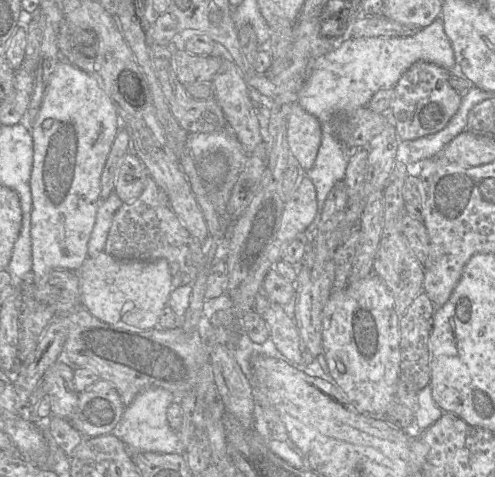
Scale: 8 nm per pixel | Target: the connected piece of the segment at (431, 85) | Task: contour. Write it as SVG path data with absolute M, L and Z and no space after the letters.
M429 62L414 63L394 86L394 99L390 105L388 116L394 125L399 141L408 143L418 138L435 134L441 131L455 115L462 98L449 84L451 73L449 70Z

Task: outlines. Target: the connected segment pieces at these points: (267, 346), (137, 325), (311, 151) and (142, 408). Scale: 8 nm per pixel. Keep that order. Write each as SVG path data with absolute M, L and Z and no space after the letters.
M242 327L240 340L235 349L235 360L239 364L244 375L249 379L252 374L253 359L259 355L278 358L289 364L287 362L288 359L276 348L271 337L268 337L263 344L256 344L248 337Z
M103 251L95 257L88 257L78 275L82 307L100 321L126 330L157 327L172 292L172 276L165 259L119 260Z
M298 101L291 105L287 118L287 143L293 159L304 172L315 163L321 144L322 129L319 120L306 112Z
M153 387L138 394L124 410L116 427L116 435L123 441L129 452L154 452L161 454L184 454L178 432L171 429L167 420L168 407L176 401L170 391Z

